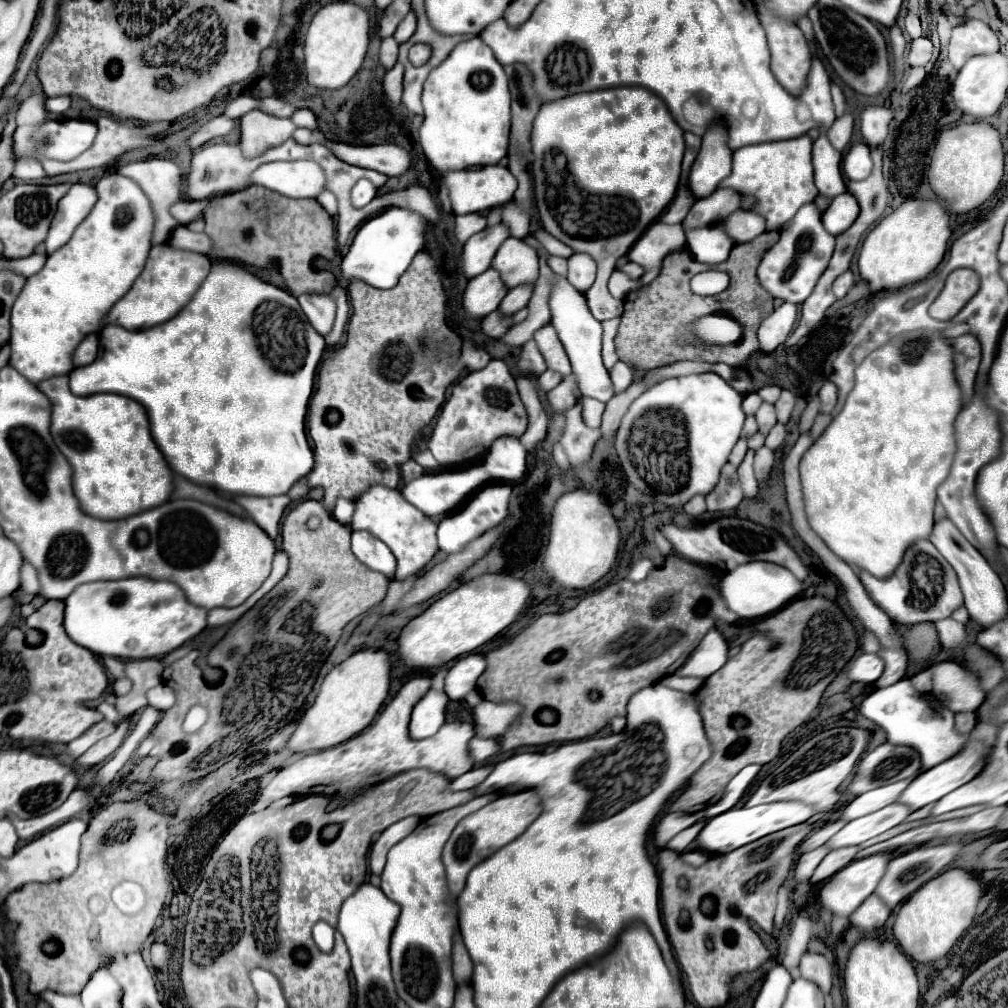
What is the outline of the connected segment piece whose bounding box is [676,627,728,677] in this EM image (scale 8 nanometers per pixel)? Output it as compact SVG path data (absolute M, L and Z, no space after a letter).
M714 627L708 631L708 635L702 639L702 643L694 649L694 653L688 657L688 661L676 671L676 675L710 677L724 665L726 659L728 659L728 643L726 643L724 635Z

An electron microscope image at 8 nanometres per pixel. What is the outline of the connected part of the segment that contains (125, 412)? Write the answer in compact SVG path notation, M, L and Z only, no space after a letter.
M68 377L38 383L52 403L50 433L72 467L72 489L80 509L104 521L124 519L162 505L172 493L172 473L150 435L150 423L140 403L124 395L98 393L76 397L68 391Z

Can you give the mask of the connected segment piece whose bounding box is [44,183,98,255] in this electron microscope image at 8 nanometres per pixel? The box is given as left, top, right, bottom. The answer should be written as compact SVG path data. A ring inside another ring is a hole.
M74 183L70 191L60 199L58 211L46 235L46 253L50 255L54 249L66 245L74 233L74 229L84 221L84 217L96 205L98 195L94 185L90 183Z

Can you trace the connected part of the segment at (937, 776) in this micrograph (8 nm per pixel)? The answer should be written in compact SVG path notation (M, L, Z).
M978 721L978 725L974 727L974 733L972 733L972 739L964 745L964 749L960 753L956 753L952 759L928 769L928 771L922 771L904 791L902 795L898 797L898 803L910 807L912 811L924 807L924 805L930 805L930 803L936 803L938 799L942 799L944 795L948 795L950 791L958 789L960 785L968 783L970 779L974 779L982 767L984 767L984 761L988 757L988 751L990 751L990 745L994 745L994 739L996 739L996 723L992 721Z

